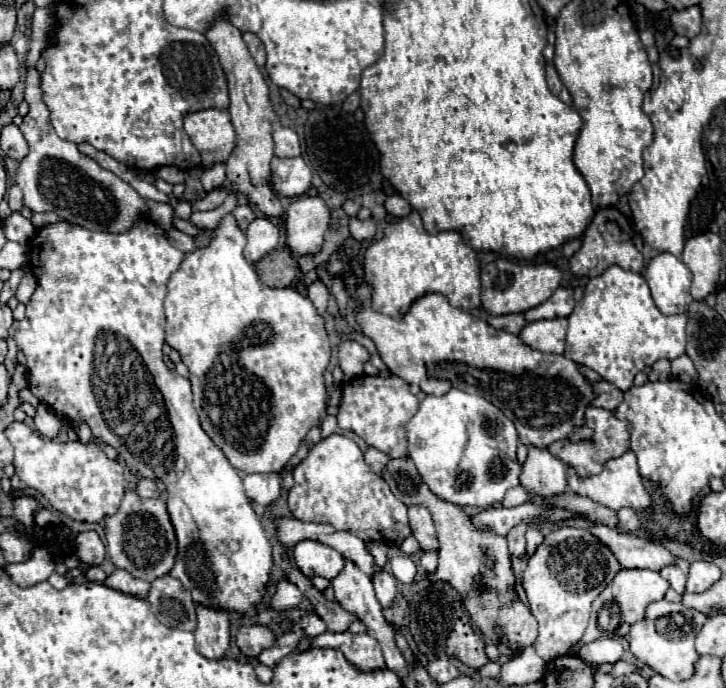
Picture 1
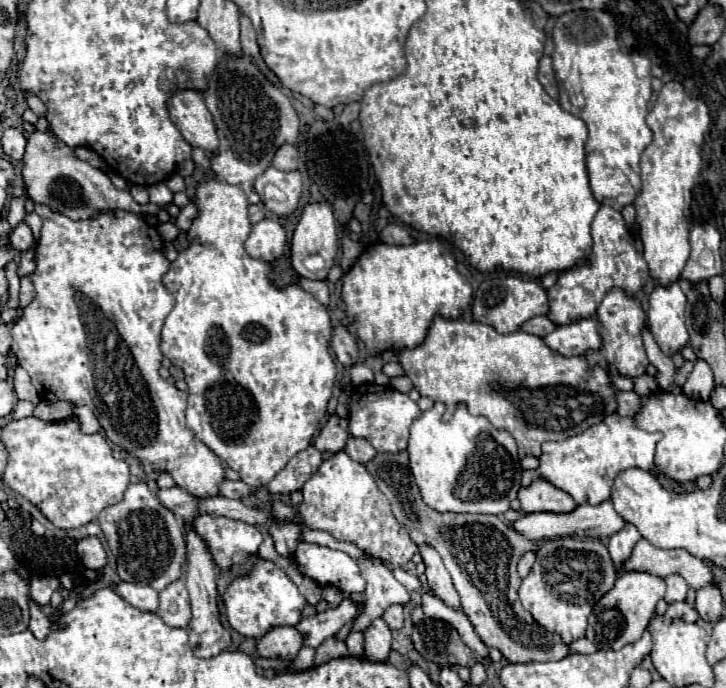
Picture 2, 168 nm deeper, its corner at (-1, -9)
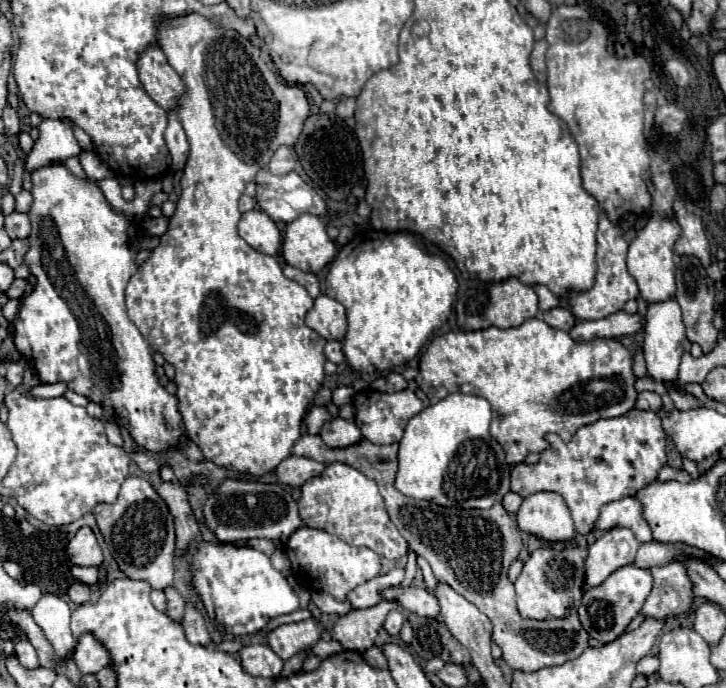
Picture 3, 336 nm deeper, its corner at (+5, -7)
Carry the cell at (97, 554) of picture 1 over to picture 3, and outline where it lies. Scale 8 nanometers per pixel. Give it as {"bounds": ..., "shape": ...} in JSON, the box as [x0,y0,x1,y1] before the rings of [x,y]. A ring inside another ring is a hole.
{"bounds":[68,526,104,566],"shape":[[[82,526],[70,540],[68,556],[76,566],[100,566],[104,560],[102,548],[98,546],[96,536],[88,526]]]}

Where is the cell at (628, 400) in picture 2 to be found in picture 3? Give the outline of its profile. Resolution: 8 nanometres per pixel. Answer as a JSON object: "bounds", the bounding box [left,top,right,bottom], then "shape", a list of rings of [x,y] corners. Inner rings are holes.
{"bounds":[636,392,662,412],"shape":[[[640,392],[636,400],[636,408],[658,412],[662,408],[662,398],[656,392]]]}

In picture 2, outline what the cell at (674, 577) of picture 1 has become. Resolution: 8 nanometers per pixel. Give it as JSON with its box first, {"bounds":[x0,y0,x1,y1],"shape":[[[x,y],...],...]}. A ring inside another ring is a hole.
{"bounds":[664,574,688,602],"shape":[[[672,574],[668,578],[664,578],[666,584],[668,584],[668,590],[666,590],[666,596],[664,600],[666,602],[676,602],[676,600],[684,600],[686,598],[686,590],[688,590],[688,584],[682,576],[678,574]]]}

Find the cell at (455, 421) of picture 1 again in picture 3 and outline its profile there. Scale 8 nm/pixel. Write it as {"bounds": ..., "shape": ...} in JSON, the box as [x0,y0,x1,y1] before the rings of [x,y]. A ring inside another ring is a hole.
{"bounds":[394,394,510,508],"shape":[[[450,394],[438,404],[424,408],[404,428],[398,450],[398,472],[394,486],[416,500],[428,500],[440,506],[456,508],[490,508],[510,492],[510,466],[506,464],[504,450],[490,436],[490,404],[480,396]]]}

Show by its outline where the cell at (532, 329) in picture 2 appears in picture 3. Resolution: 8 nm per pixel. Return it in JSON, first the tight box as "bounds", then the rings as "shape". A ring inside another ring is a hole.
{"bounds":[542,306,578,332],"shape":[[[558,306],[558,308],[544,312],[542,320],[546,324],[550,324],[552,328],[560,328],[560,330],[566,330],[566,332],[572,330],[572,326],[578,322],[578,318],[572,314],[572,310],[568,306]]]}

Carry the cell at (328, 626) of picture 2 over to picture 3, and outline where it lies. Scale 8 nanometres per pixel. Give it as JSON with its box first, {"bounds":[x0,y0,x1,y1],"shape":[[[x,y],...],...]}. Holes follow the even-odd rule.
{"bounds":[348,568,404,608],"shape":[[[392,568],[386,574],[378,574],[348,594],[348,602],[354,608],[372,608],[384,600],[384,590],[400,586],[404,580],[404,568]]]}

